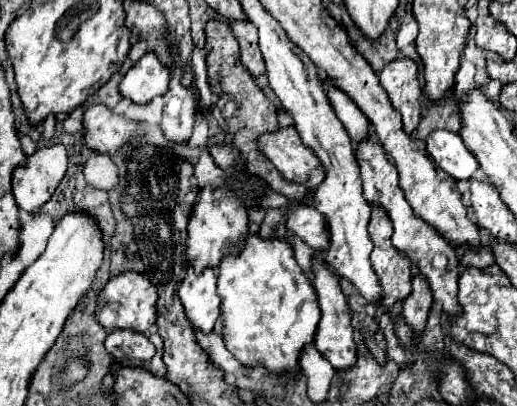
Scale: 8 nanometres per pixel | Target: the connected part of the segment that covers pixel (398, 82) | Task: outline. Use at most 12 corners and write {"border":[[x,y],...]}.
{"border":[[399,56],[379,80],[411,134],[421,120],[417,64]]}

